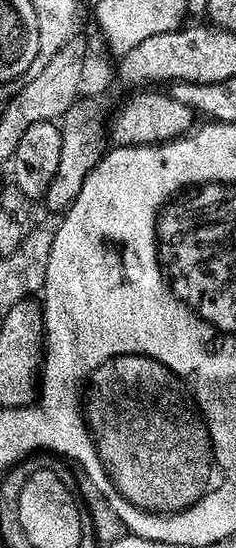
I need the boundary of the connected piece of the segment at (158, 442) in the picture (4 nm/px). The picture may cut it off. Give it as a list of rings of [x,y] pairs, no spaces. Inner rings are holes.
[[[122,353],[105,363],[101,363],[92,371],[85,385],[85,416],[87,428],[91,430],[91,439],[95,443],[95,453],[101,459],[113,487],[125,500],[133,503],[133,507],[137,507],[141,512],[148,515],[180,513],[181,510],[188,509],[191,505],[196,505],[204,493],[208,492],[209,486],[212,484],[211,465],[213,469],[211,433],[207,429],[207,422],[203,420],[203,414],[197,408],[184,378],[180,377],[175,370],[170,369],[164,361],[159,361],[155,357],[147,357],[144,353]]]

